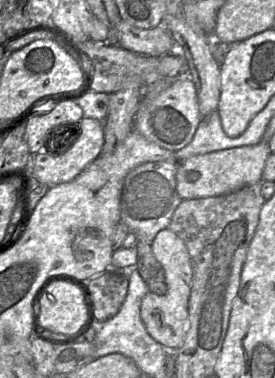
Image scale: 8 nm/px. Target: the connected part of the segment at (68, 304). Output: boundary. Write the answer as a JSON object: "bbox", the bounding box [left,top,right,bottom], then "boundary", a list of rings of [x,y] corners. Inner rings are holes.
{"bbox":[37,282,88,333],"boundary":[[[53,282],[38,298],[37,319],[50,331],[75,333],[88,319],[83,290],[68,282]]]}

